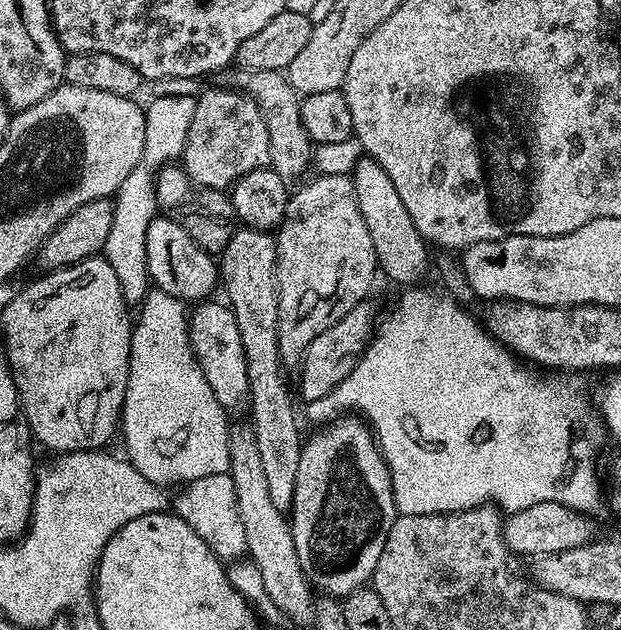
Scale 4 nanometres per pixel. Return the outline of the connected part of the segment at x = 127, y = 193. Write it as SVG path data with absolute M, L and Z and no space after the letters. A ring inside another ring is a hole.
M174 77L143 81L142 92L155 97L146 102L145 147L139 160L139 166L121 183L119 190L113 194L112 226L109 227L109 239L105 239L102 256L117 271L117 283L121 283L121 295L128 306L135 304L146 295L151 285L151 276L145 259L145 231L157 215L159 204L155 198L155 174L165 165L178 162L183 155L185 139L189 135L189 123L193 123L193 111L197 111L195 98L201 92L201 85L193 77Z

